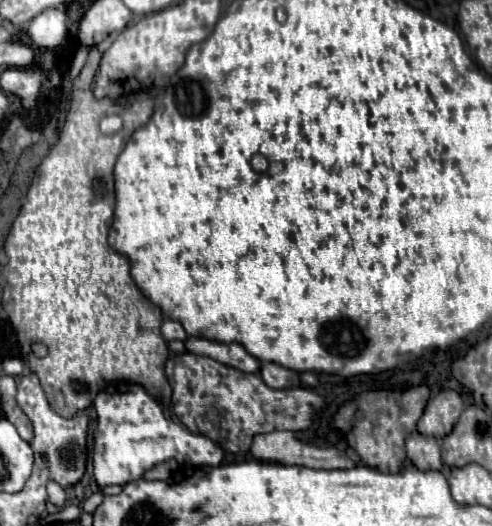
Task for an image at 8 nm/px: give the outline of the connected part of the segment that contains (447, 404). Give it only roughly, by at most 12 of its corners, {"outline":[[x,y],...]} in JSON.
{"outline":[[456,391],[428,401],[418,433],[444,439],[464,411]]}

